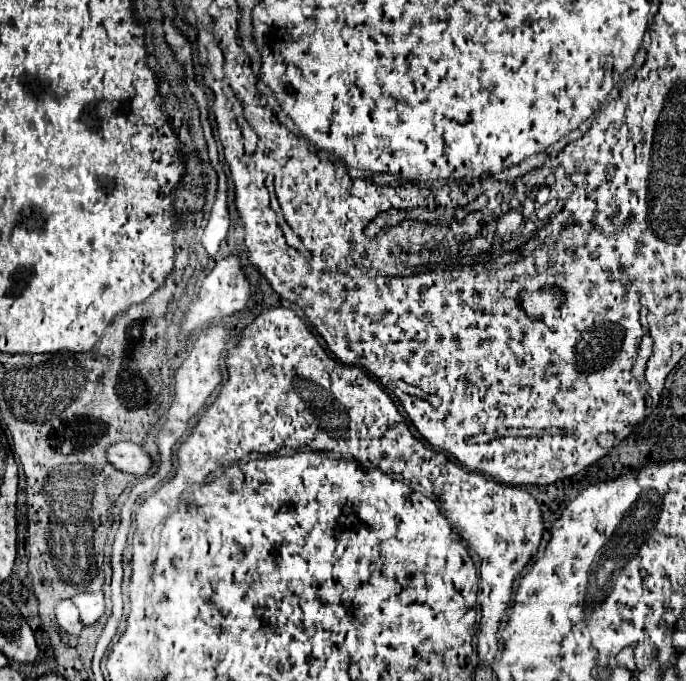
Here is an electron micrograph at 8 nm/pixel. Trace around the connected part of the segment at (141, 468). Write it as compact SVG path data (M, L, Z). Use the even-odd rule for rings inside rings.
M117 442L117 444L109 446L105 454L107 454L107 462L119 472L143 476L151 468L151 458L139 444Z

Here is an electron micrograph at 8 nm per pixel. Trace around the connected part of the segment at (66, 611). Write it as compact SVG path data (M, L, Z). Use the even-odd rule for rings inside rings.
M61 600L55 606L55 618L57 624L69 634L79 634L83 630L83 624L79 622L79 612L71 600Z

